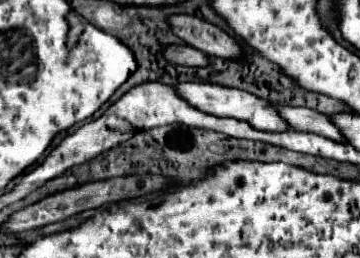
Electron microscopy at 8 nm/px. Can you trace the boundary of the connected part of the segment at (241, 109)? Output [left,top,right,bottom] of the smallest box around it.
[175,83,291,133]

